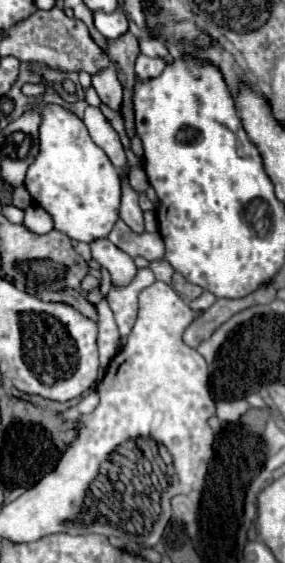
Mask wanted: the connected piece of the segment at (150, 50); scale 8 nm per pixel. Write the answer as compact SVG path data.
M154 38L140 40L140 52L146 54L146 56L162 56L166 62L172 62L166 46L160 40L154 40Z

